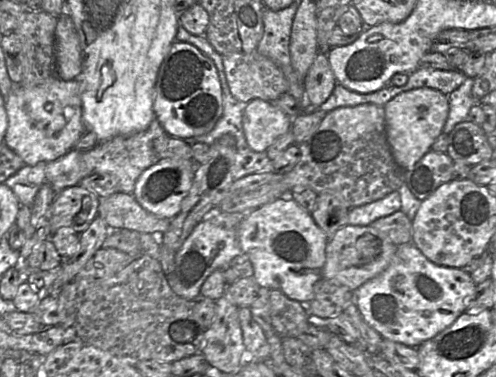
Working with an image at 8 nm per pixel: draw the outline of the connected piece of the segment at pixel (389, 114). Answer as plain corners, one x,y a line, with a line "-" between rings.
421,87
396,95
383,107
387,141
392,154
404,170
411,169
442,133
449,112
448,96
438,90

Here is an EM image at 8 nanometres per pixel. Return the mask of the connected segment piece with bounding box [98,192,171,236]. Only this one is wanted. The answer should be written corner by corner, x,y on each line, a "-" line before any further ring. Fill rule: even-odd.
116,192
104,197
101,205
98,206
100,215
112,230
128,229
140,233
150,233
160,236
169,228
171,219
158,217
144,209
133,197
132,194

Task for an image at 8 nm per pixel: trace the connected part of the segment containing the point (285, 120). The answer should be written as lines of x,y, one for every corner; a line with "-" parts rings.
255,98
243,113
243,130
249,147
264,152
281,135
291,130
292,118
272,102

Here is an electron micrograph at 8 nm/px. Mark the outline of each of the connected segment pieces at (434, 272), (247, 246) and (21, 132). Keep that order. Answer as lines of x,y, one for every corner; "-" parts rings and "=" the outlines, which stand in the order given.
409,242
397,246
386,270
354,292
354,303
366,323
383,339
417,348
452,325
467,311
476,284
460,268
439,266
=
278,198
247,213
238,227
238,240
252,262
260,287
278,289
299,302
313,299
314,285
323,279
329,239
294,199
=
54,75
43,84
31,88
25,88
13,83
5,100
5,108
8,127
4,143
21,157
25,165
33,166
39,162
54,161
64,156
73,149
76,141
87,130
82,116
82,100
78,79
63,80

